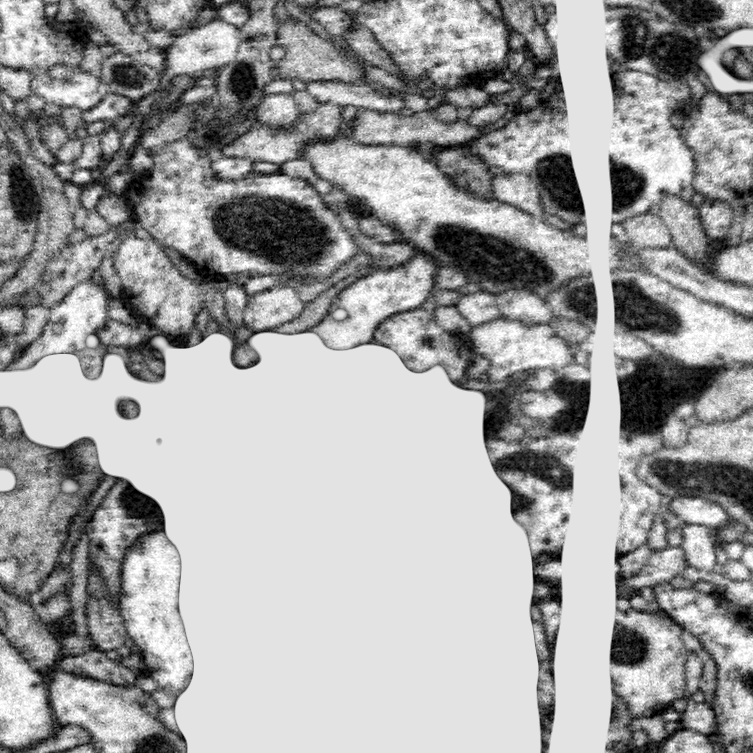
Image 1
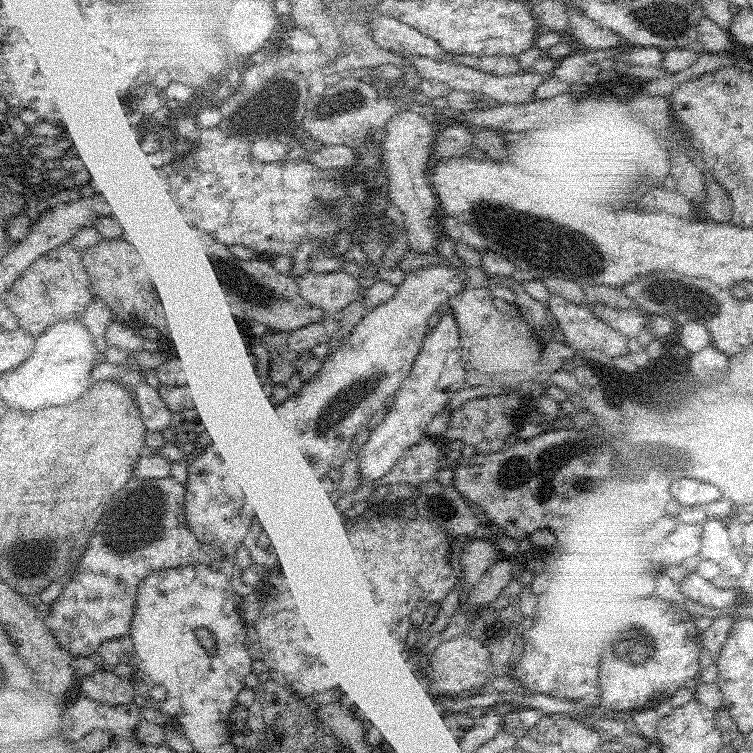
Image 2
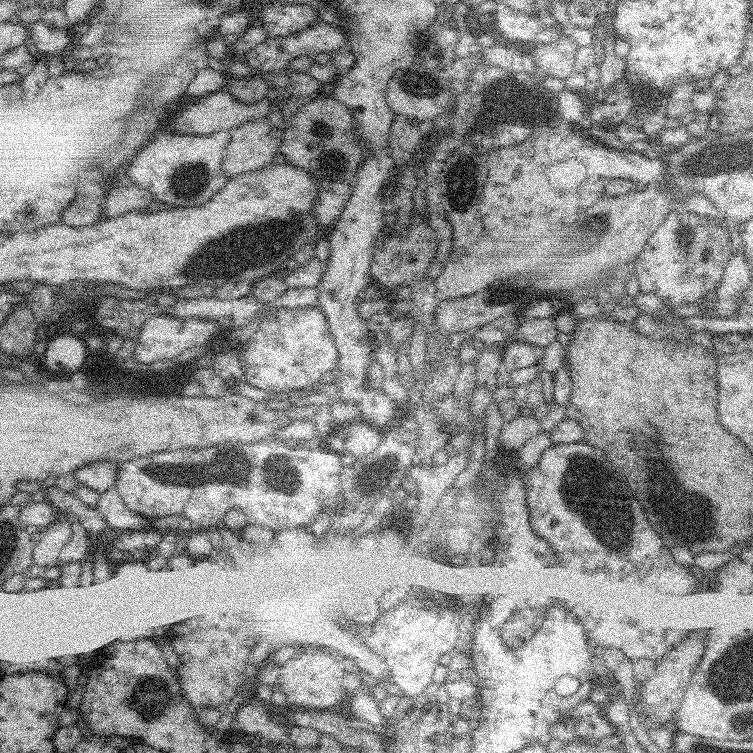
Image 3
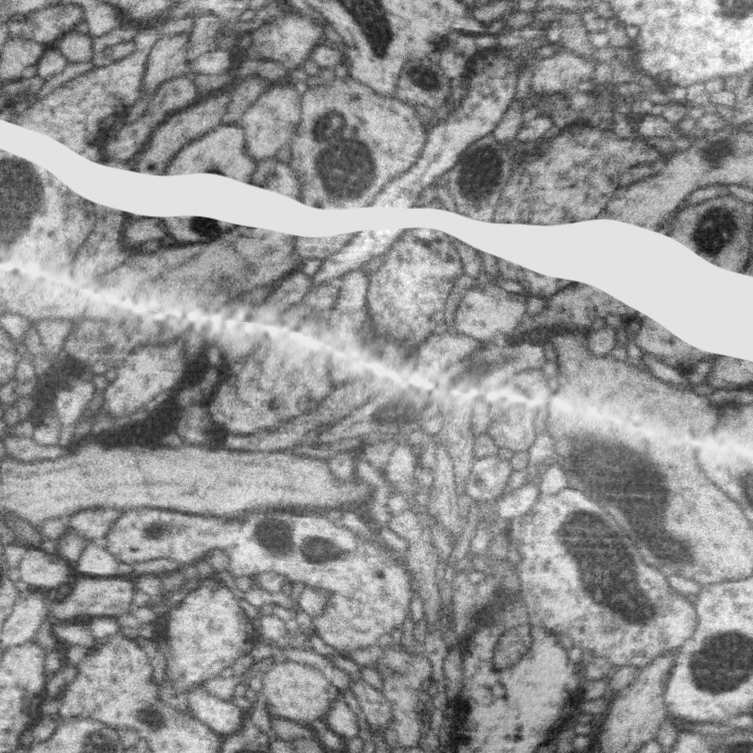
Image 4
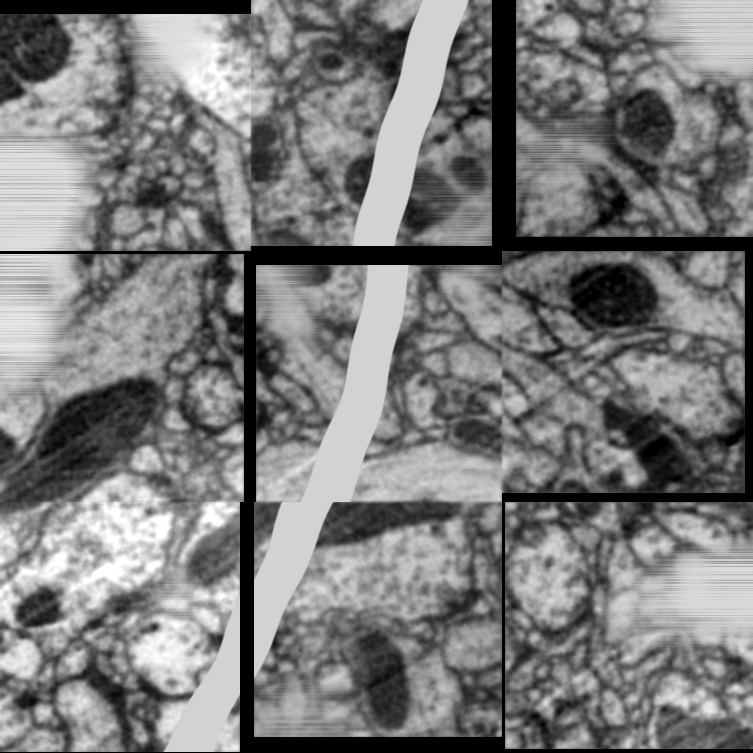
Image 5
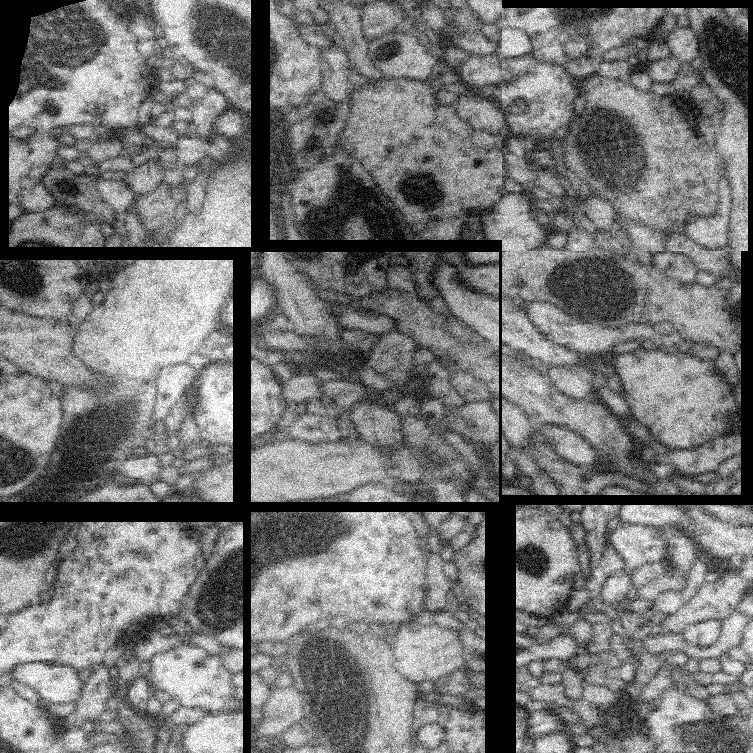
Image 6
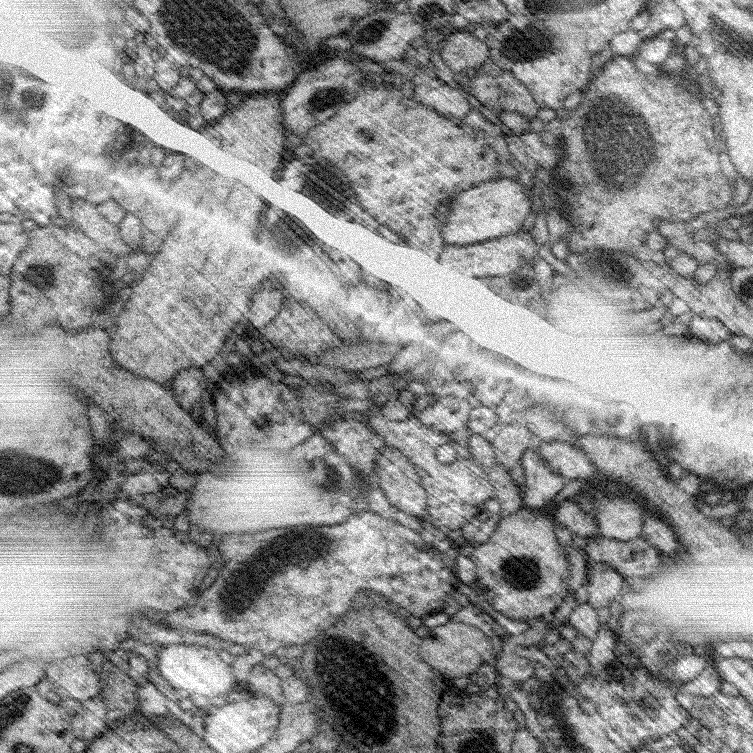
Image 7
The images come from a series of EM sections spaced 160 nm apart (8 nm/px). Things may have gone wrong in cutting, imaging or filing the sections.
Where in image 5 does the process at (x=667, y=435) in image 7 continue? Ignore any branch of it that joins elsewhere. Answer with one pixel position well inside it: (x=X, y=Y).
(x=692, y=395)

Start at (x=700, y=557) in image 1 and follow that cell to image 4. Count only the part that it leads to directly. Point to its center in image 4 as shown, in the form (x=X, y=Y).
(x=26, y=617)

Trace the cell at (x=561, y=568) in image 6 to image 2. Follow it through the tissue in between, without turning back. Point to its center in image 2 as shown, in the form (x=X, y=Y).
(x=561, y=659)

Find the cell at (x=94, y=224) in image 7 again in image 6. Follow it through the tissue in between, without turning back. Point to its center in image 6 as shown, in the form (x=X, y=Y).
(x=80, y=193)

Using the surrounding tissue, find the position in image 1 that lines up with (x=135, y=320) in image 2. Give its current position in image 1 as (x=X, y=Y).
(x=140, y=307)

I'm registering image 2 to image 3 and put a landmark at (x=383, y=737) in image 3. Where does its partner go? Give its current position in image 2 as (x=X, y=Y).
(x=339, y=749)

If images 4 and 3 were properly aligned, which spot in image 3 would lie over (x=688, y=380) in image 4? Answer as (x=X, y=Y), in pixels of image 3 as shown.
(x=687, y=320)

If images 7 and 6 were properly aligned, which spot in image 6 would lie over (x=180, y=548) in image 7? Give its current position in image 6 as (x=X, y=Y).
(x=170, y=544)

